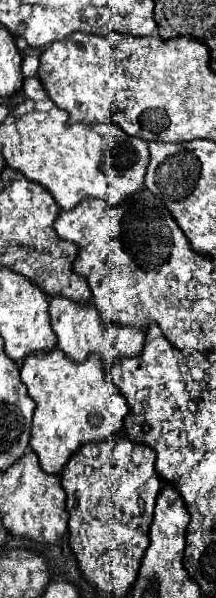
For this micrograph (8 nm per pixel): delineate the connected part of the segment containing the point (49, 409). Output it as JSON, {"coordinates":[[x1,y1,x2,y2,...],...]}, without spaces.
{"coordinates":[[54,348,48,354,30,354,20,368,20,378,26,384,30,398,36,402,30,448,38,456,44,472,60,474,72,454,84,444,106,440,112,434,122,432,128,404,116,386,110,386,106,380,100,358,88,358,88,362,76,364]]}

